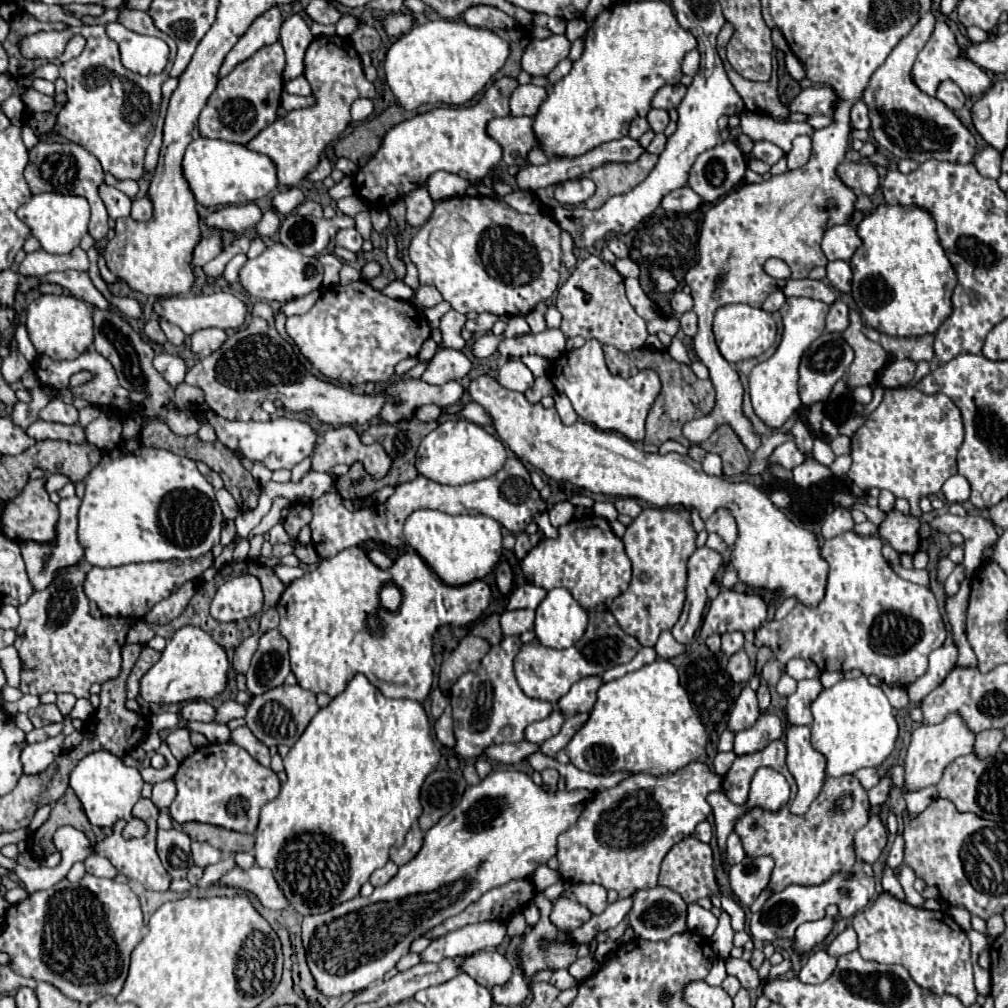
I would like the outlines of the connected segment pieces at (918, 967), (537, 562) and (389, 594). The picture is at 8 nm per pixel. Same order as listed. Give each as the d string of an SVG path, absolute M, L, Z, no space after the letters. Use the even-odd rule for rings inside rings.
M881 893L877 901L853 917L853 929L859 937L859 953L867 961L903 965L913 981L937 995L955 995L965 1007L975 1003L971 943L967 933L943 911L927 911Z
M597 515L577 517L559 527L557 539L543 539L521 561L523 575L543 587L565 587L587 611L609 609L611 601L621 595L631 581L631 561L625 555L623 541L611 531L609 523Z
M383 587L381 589L381 605L389 611L397 611L401 605L401 591L399 587Z

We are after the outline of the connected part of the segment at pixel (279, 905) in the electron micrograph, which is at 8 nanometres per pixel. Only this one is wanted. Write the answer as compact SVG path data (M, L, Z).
M257 865L251 867L251 869L235 867L219 883L255 893L259 897L259 901L263 903L263 907L267 907L267 909L281 911L281 909L289 907L287 897L283 895L281 887L277 885L277 881L275 881L275 877L269 869L263 869L263 867L257 867Z

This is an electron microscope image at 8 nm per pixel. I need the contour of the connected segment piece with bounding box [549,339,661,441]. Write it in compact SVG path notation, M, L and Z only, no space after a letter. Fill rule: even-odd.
M593 339L585 341L583 347L567 351L557 361L553 361L549 369L549 379L559 393L567 395L573 409L583 421L597 425L605 431L617 431L629 441L643 441L645 417L661 391L659 375L653 369L639 371L629 379L611 375L605 365L601 343Z

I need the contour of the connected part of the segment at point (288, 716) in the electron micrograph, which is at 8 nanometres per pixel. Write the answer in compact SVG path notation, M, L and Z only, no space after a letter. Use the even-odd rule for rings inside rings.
M281 685L263 695L253 697L249 711L245 715L245 721L247 721L247 727L253 731L253 735L263 745L271 747L271 745L283 743L283 745L291 747L297 741L297 737L301 737L301 733L305 731L305 725L309 725L309 721L317 713L317 709L319 709L319 705L317 705L313 693L309 693L307 689L301 689L299 685Z

